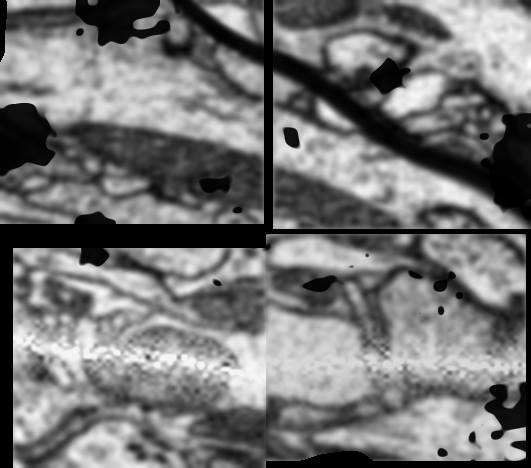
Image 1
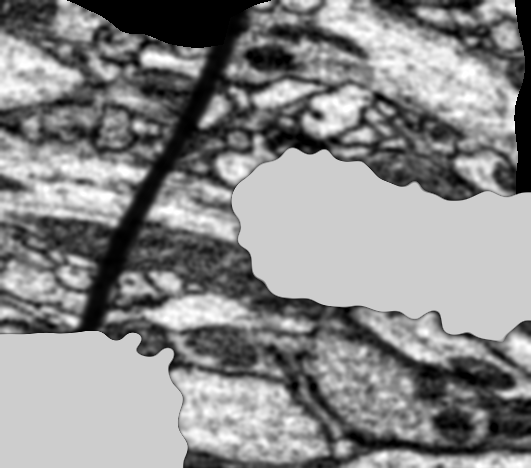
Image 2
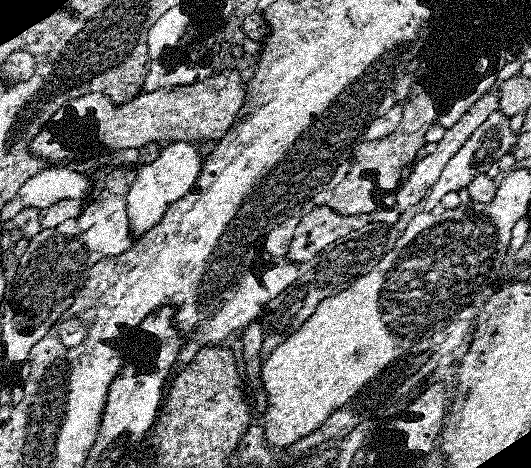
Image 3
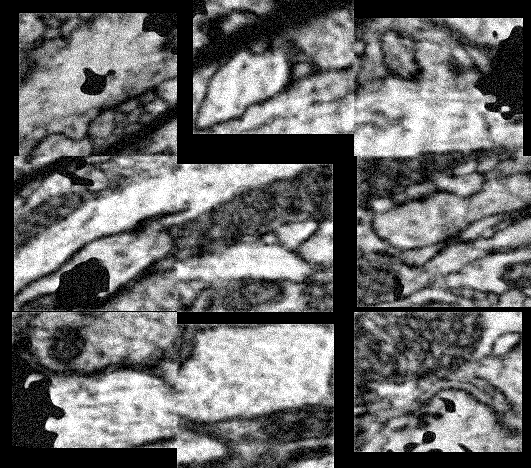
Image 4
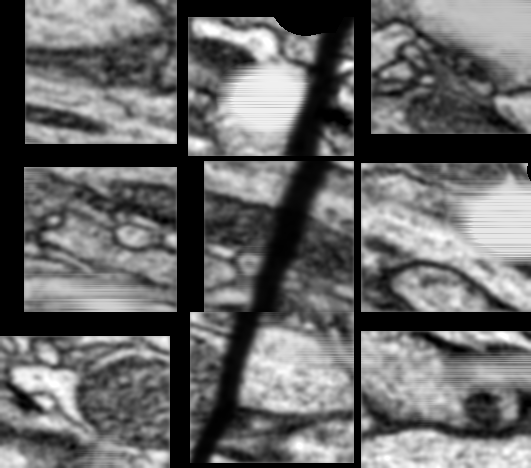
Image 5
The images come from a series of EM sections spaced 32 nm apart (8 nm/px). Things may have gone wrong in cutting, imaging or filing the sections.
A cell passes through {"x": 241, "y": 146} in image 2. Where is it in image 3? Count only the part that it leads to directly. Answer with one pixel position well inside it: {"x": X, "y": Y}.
{"x": 149, "y": 154}

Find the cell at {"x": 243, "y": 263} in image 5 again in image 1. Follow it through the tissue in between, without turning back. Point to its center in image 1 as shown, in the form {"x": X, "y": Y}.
{"x": 249, "y": 258}

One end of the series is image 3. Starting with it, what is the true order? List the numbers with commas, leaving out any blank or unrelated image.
3, 1, 4, 2, 5

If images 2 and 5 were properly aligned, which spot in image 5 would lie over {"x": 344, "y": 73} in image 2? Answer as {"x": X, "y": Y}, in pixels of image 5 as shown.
{"x": 392, "y": 12}

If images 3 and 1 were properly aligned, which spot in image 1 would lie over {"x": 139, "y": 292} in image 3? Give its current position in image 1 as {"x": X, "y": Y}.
{"x": 440, "y": 182}

